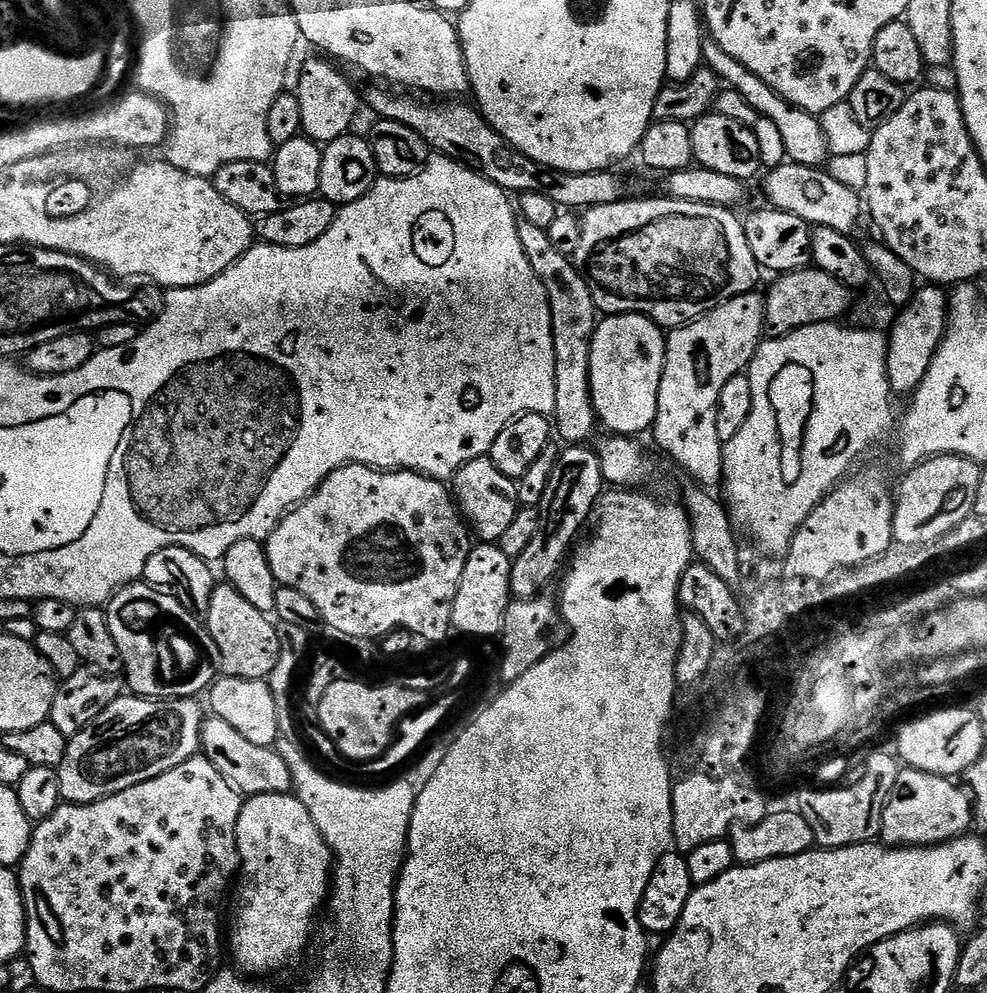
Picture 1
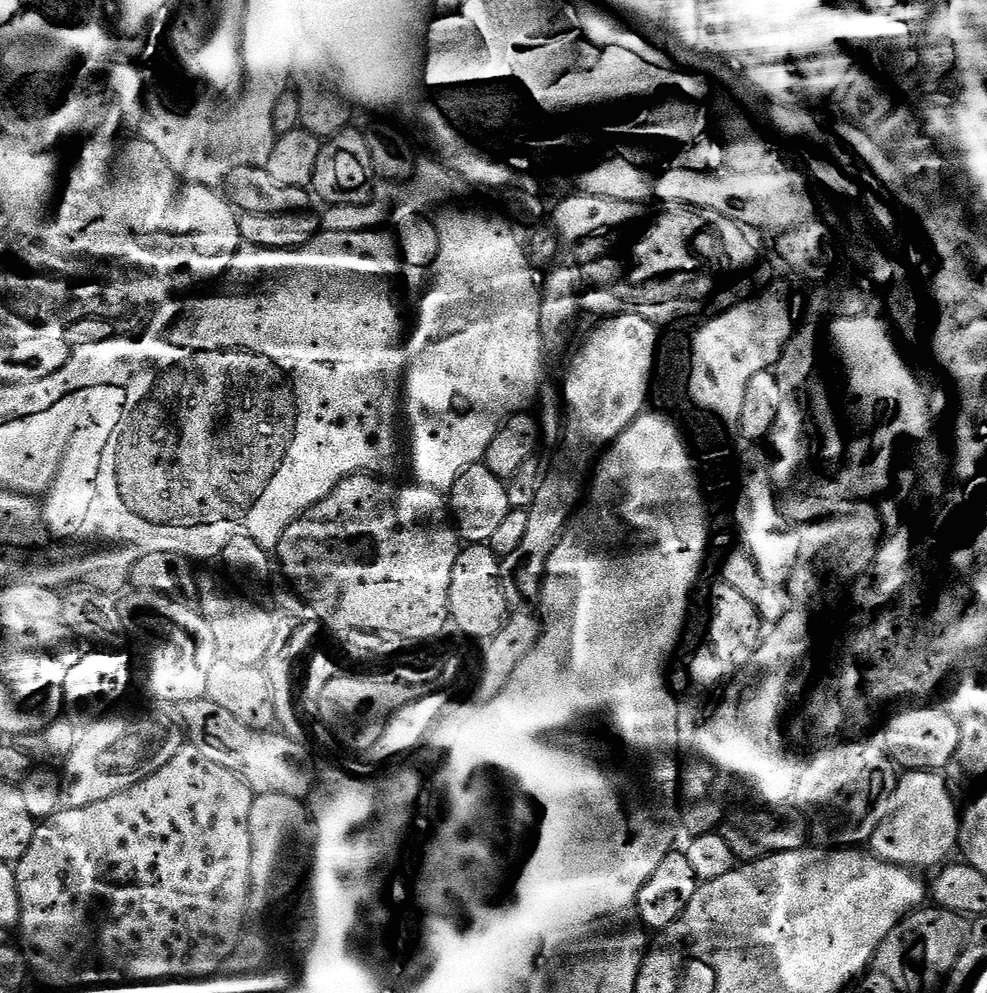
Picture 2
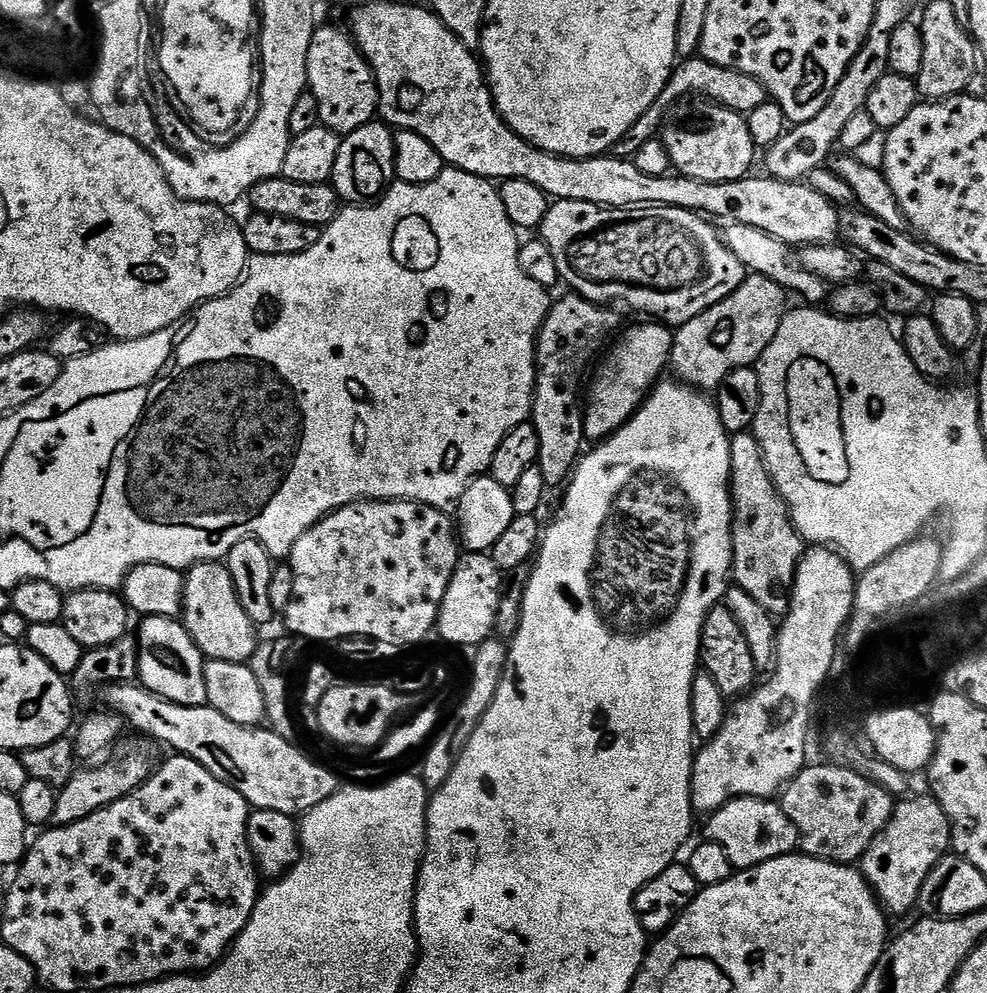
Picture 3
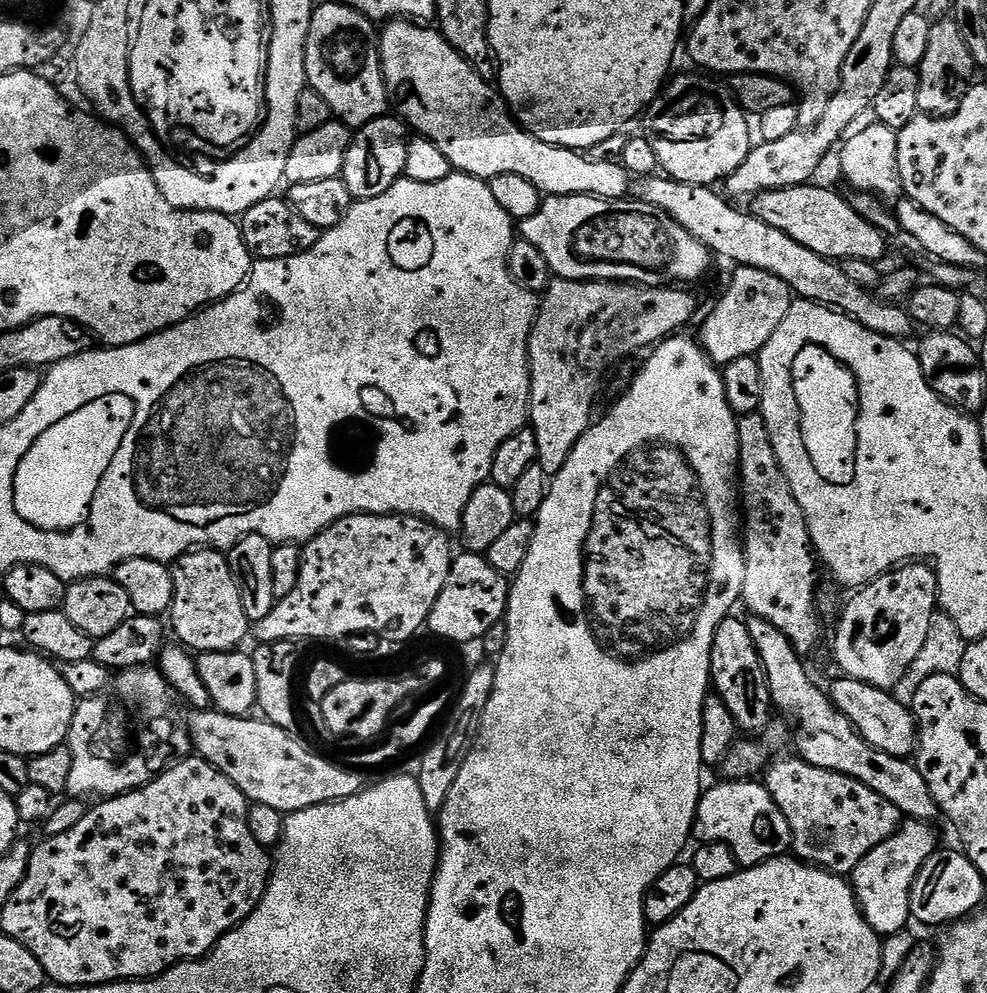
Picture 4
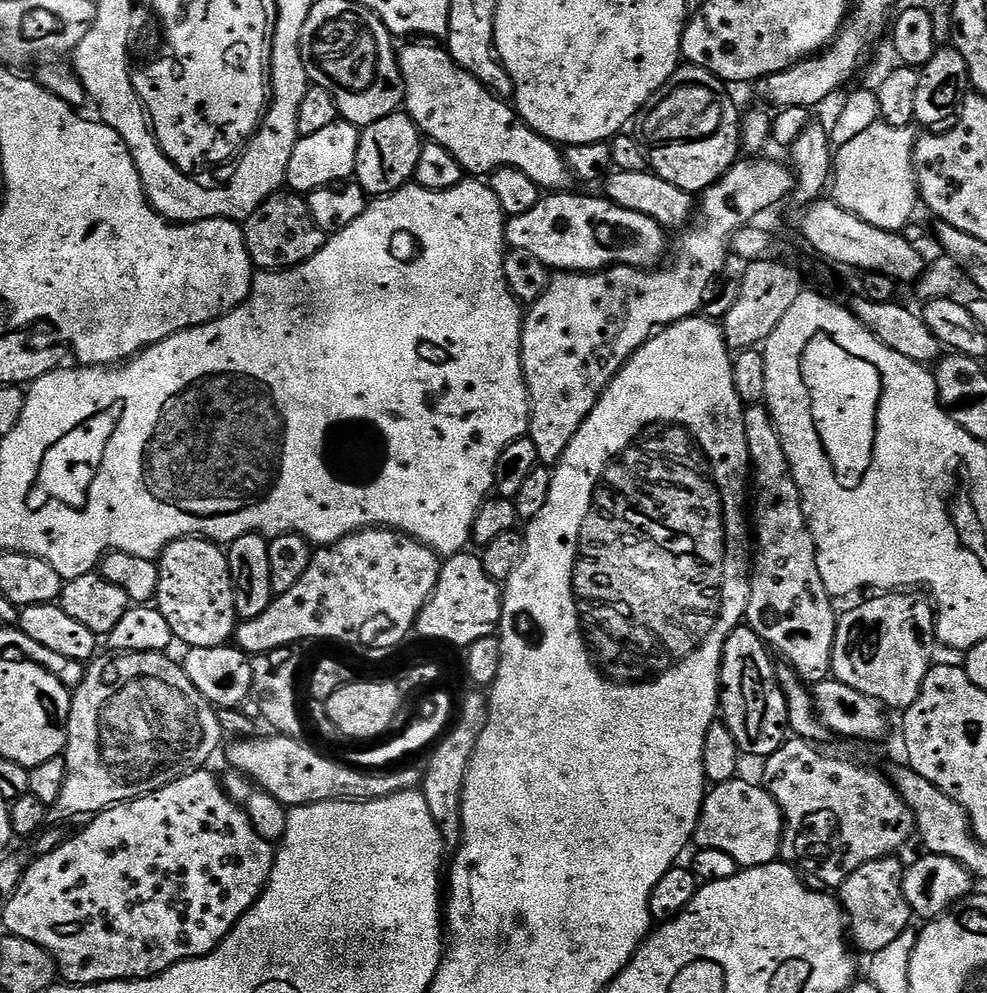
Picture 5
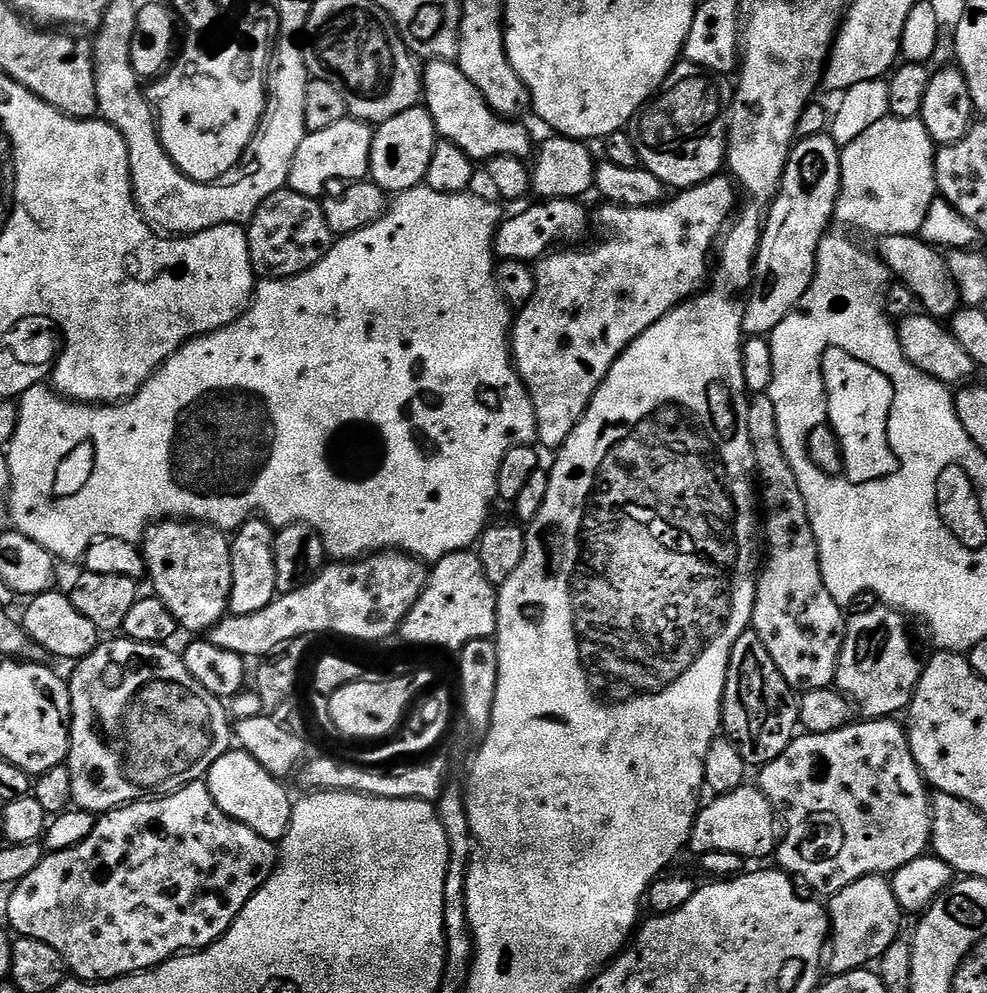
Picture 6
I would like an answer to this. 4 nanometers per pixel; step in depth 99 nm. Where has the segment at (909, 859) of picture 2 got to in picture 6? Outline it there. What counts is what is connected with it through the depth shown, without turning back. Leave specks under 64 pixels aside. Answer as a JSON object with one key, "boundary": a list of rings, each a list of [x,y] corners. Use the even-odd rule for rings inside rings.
{"boundary":[[[887,875],[863,876],[858,882],[850,882],[850,886],[830,897],[826,911],[830,925],[830,955],[826,960],[829,977],[868,968],[871,960],[872,963],[879,961],[900,936],[902,909],[894,898],[894,890]]]}

